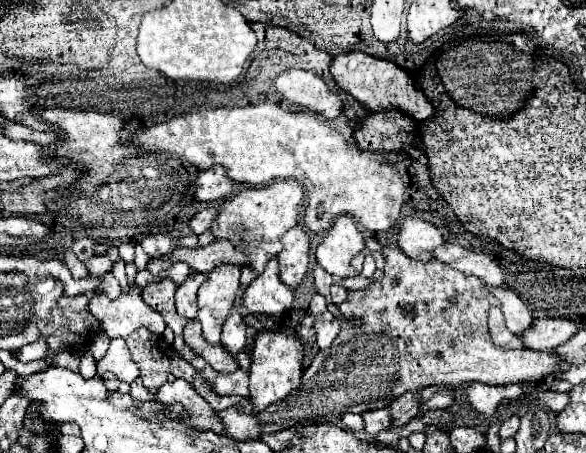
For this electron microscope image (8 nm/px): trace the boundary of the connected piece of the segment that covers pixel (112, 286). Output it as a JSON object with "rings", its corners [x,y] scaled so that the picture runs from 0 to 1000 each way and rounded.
{"rings":[[[183,607],[179,616],[183,616],[183,620],[179,620],[179,629],[176,629],[176,638],[172,638],[172,642],[176,642],[176,647],[183,647],[183,656],[186,656],[186,660],[200,656],[200,651],[206,647],[206,634],[203,634],[200,616],[196,616],[193,607]]]}

